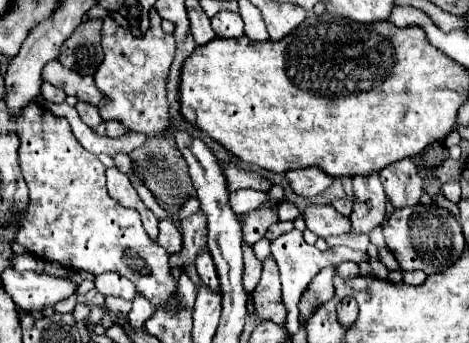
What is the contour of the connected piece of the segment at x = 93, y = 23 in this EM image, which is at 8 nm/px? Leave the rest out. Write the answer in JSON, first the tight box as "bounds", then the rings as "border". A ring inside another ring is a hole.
{"bounds":[58,18,104,76],"border":[[[102,18],[82,22],[74,30],[74,34],[66,40],[66,46],[62,46],[58,62],[84,76],[94,74],[104,58],[100,46],[100,28],[102,28]]]}

